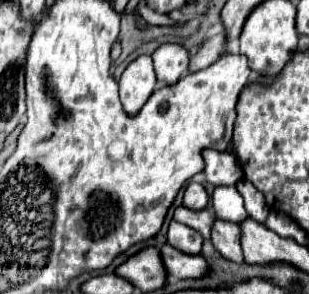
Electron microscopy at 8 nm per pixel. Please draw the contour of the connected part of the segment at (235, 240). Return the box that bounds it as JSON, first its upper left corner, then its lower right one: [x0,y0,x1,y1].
[212,220,242,264]

